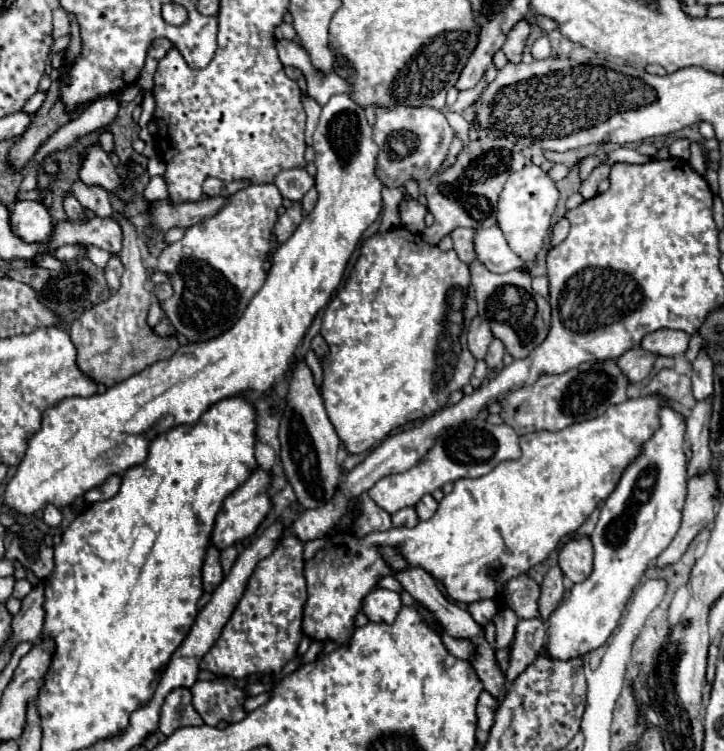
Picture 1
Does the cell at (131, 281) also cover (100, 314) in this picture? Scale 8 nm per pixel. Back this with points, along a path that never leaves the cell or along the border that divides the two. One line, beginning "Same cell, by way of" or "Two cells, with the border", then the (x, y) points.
Same cell, by way of (119, 297)

